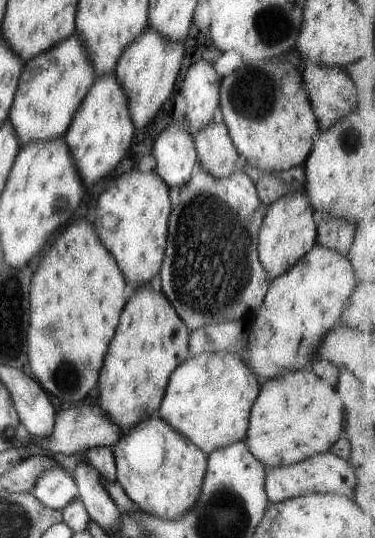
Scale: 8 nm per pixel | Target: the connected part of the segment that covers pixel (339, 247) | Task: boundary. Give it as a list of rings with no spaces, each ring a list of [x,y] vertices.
[[[324,218],[317,225],[317,241],[328,250],[351,257],[356,225],[338,218]]]

